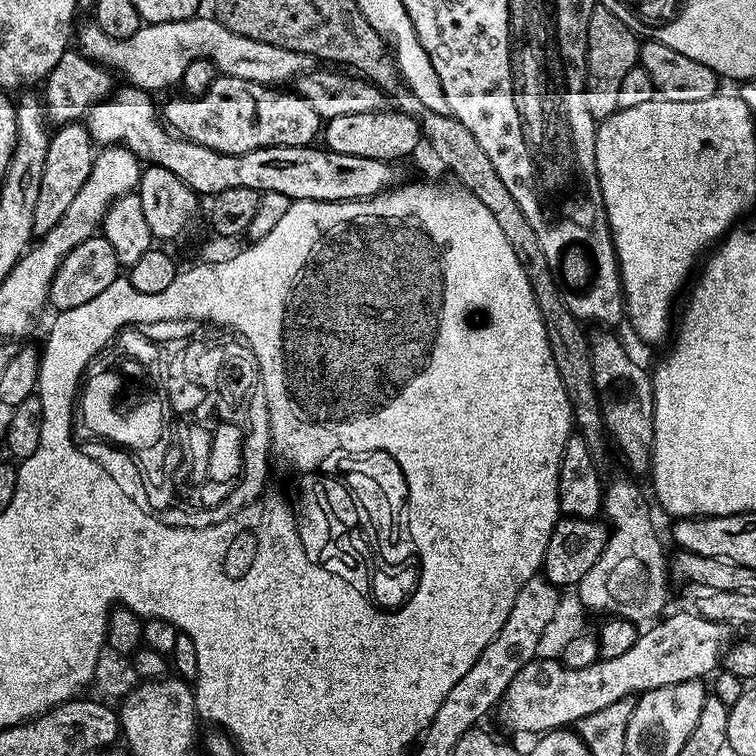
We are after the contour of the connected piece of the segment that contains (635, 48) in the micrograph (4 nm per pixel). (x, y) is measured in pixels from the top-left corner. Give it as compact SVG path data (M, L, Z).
M603 6L593 7L588 19L584 93L586 110L590 110L590 114L598 122L610 118L618 111L618 90L626 73L639 65L641 43L641 37L630 26L626 26L622 18Z

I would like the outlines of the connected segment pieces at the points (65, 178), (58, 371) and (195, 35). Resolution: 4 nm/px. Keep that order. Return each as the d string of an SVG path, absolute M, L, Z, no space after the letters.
M87 123L61 124L49 135L46 167L42 170L42 186L38 189L38 206L34 208L34 233L37 237L44 237L66 214L70 202L74 201L83 184L90 178L96 154L97 149Z
M118 278L98 294L98 298L90 298L82 306L74 306L74 310L59 313L44 340L44 348L40 352L40 382L38 395L42 402L42 415L46 418L58 418L64 404L72 401L73 385L76 382L76 372L79 372L85 361L95 352L98 343L108 344L112 348L118 346L118 340L124 338L124 330L114 330L114 326L124 324L124 320L112 320L110 326L110 312L106 310L104 296L112 296L112 288L128 288L130 282L126 278Z
M197 14L182 22L141 23L139 30L130 34L130 38L110 38L103 30L98 30L94 22L81 23L78 28L78 50L95 64L103 64L116 74L121 72L131 87L141 88L149 94L157 94L171 84L179 85L190 62L199 60L212 60L219 75L246 78L246 82L269 86L287 85L287 80L288 83L295 81L300 73L310 72L314 67L313 57L298 50L270 46L270 42L242 38L242 34L234 34L234 30L227 28L221 20L204 15Z

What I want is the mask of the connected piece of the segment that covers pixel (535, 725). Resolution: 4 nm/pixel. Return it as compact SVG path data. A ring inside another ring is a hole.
M694 610L687 611L676 612L673 616L665 615L651 626L645 627L634 646L630 646L630 650L626 650L626 654L621 654L618 658L595 660L590 666L581 668L568 668L562 663L557 663L555 659L531 660L525 668L518 670L514 682L510 682L506 694L500 700L498 713L500 712L501 722L512 732L553 732L555 728L579 725L580 720L586 718L586 714L595 714L614 702L627 700L658 686L674 686L678 682L711 677L717 671L726 649L733 643L733 629L716 620L708 620Z

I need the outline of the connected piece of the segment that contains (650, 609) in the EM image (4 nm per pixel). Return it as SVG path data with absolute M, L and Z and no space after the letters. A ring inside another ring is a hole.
M627 475L608 480L604 489L603 515L610 525L608 541L594 566L582 574L574 591L580 596L585 609L608 612L609 617L620 616L624 620L652 622L665 611L668 604L670 564L664 560L664 548L648 509L644 492Z

